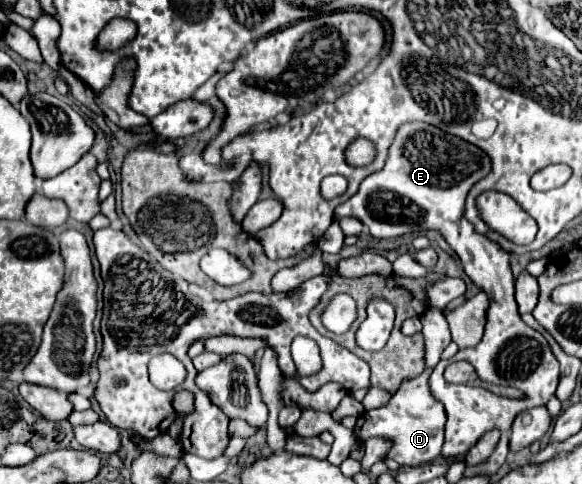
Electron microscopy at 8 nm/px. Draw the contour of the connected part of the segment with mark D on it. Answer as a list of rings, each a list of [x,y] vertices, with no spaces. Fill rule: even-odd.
[[[423,371],[417,379],[409,379],[409,383],[403,383],[401,391],[397,391],[387,405],[359,415],[355,425],[355,437],[359,443],[365,443],[369,437],[383,437],[391,441],[393,445],[387,457],[395,459],[399,465],[417,467],[435,461],[443,447],[445,409],[433,399],[433,395],[429,395],[429,375],[431,371]]]

